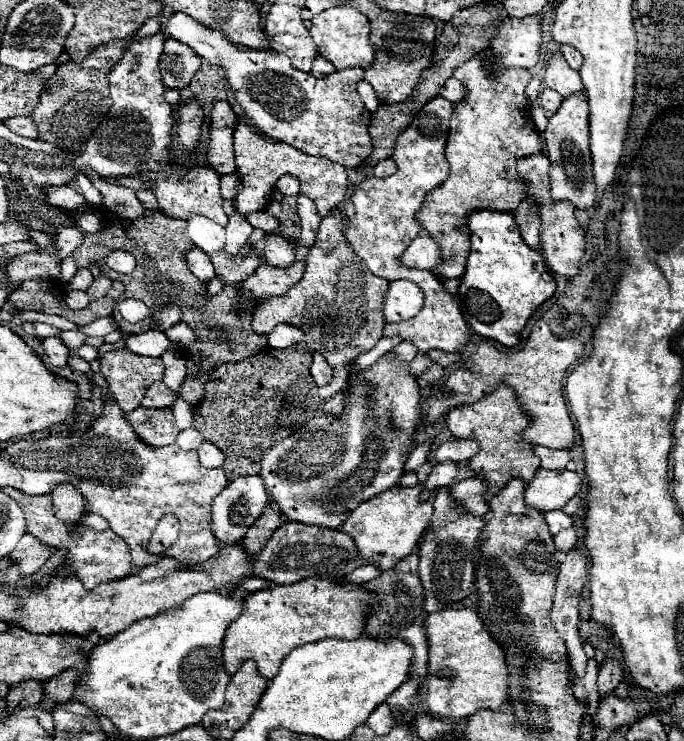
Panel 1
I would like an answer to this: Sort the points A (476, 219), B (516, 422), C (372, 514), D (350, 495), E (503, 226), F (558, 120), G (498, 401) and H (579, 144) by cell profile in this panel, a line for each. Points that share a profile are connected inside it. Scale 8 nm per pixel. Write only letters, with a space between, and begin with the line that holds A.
A E
B G
C
D
F H

